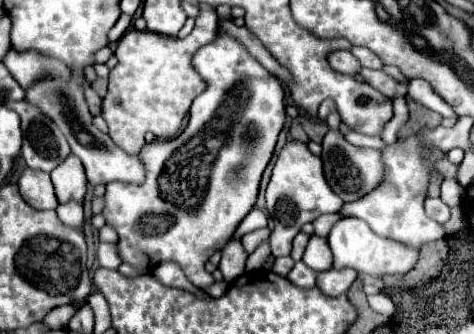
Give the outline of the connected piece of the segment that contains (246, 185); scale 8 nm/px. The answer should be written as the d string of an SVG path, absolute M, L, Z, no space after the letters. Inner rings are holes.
M218 27L218 37L212 43L196 51L194 67L208 83L208 89L194 99L186 129L174 139L146 143L138 153L146 169L144 183L108 183L104 195L106 207L102 213L106 223L118 231L118 249L122 261L138 267L140 257L140 265L146 267L144 273L150 273L148 269L162 261L176 261L196 287L208 287L214 279L210 273L206 273L204 265L214 255L214 251L220 251L230 241L238 223L254 207L258 185L272 157L274 143L286 119L286 111L284 89L280 81L268 73L246 51L244 45L228 35L222 27Z

